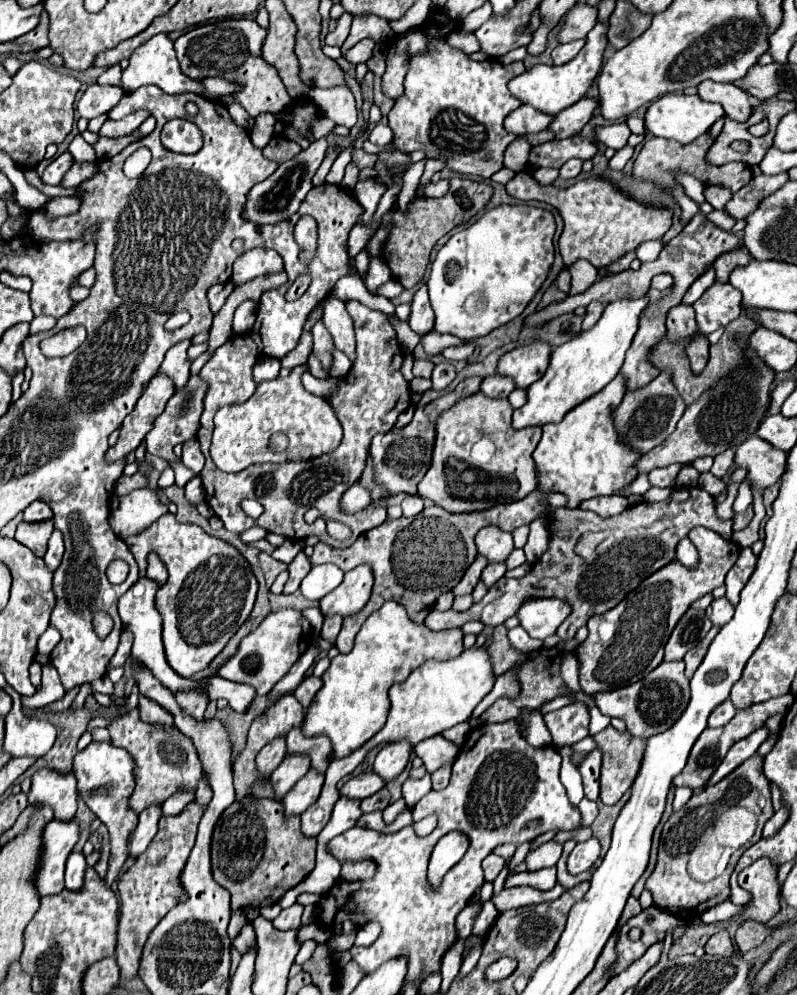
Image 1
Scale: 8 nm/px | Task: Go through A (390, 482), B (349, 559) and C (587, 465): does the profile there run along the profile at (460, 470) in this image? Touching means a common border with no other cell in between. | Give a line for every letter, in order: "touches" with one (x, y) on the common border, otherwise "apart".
A: touches (432, 450)
B: touches (481, 510)
C: touches (534, 458)

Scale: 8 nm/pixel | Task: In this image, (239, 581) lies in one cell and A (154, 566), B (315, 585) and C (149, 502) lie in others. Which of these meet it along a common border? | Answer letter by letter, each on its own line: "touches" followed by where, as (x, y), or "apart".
A: touches (161, 562)
B: apart
C: touches (146, 528)

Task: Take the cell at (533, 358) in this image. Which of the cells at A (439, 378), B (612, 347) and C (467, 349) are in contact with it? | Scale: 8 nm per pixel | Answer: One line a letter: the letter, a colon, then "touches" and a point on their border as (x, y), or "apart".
A: apart
B: touches (544, 372)
C: apart

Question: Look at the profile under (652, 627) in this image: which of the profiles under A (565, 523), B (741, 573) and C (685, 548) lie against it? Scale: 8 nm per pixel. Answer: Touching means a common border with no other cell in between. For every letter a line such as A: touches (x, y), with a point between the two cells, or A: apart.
A: touches (631, 591)
B: touches (732, 566)
C: touches (696, 551)

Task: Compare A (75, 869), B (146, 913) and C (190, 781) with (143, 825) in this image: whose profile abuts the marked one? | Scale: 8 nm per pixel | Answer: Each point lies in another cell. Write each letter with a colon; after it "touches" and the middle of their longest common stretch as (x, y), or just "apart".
A: apart
B: touches (152, 838)
C: touches (148, 807)

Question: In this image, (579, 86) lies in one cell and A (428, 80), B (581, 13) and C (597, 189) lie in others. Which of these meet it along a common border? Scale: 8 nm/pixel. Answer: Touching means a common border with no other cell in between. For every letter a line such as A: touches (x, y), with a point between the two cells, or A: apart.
A: touches (510, 91)
B: touches (591, 29)
C: apart

